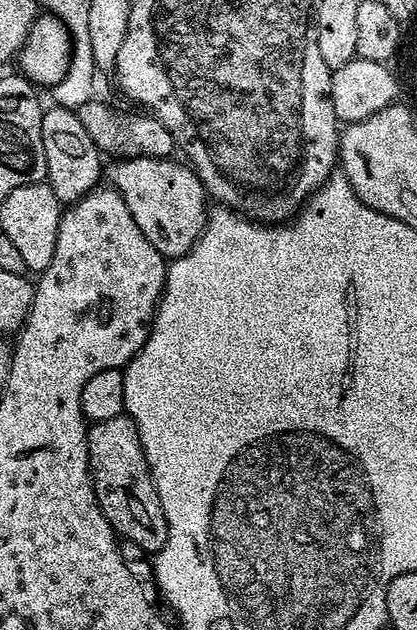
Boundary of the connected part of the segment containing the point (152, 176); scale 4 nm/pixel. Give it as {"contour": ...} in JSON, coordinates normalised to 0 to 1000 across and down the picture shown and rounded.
{"contour":[[[302,249],[278,257],[271,270],[259,270],[269,298],[290,308],[290,314],[305,322],[305,335],[314,335],[314,348],[333,354],[333,367],[362,379],[362,392],[381,398],[388,408],[412,411],[436,408],[470,383],[472,375],[492,363],[496,349],[496,308],[492,294],[451,260],[432,262],[424,252],[391,249]]]}

